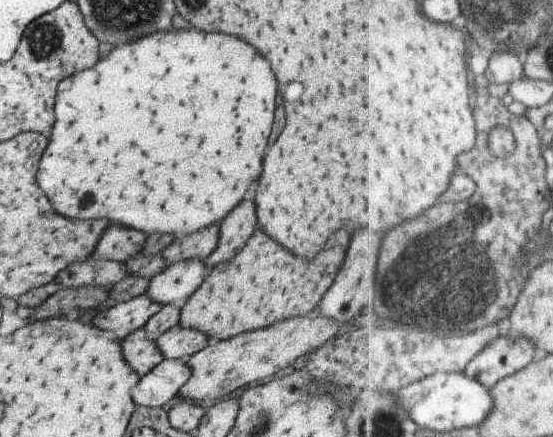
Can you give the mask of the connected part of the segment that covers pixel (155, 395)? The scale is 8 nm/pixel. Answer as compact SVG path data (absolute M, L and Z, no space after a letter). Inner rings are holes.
M180 359L163 360L152 367L131 390L135 406L161 408L178 395L180 387L190 378L187 363Z

